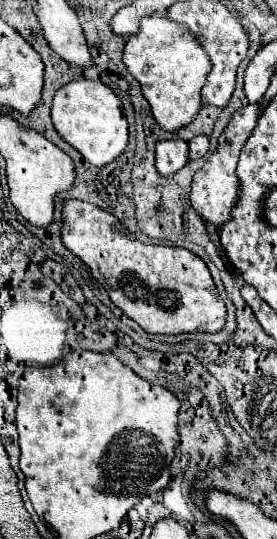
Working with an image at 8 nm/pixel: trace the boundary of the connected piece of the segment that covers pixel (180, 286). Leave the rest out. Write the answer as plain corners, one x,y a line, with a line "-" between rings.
67,199
63,203
63,227
61,227
63,245
77,255
93,273
93,277
107,289
111,301
129,315
143,331
155,335
179,335
179,333
215,333
225,323
225,303
219,297
219,291
211,279
211,273
201,257
181,247
163,247
163,245
147,245
137,241
119,219
99,207
79,201

